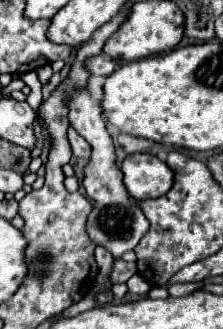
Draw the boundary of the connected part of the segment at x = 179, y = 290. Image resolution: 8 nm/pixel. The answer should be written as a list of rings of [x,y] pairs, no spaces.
[[[172,284],[172,286],[168,288],[168,292],[170,292],[170,296],[186,296],[186,294],[198,290],[200,286],[202,286],[202,284]]]

